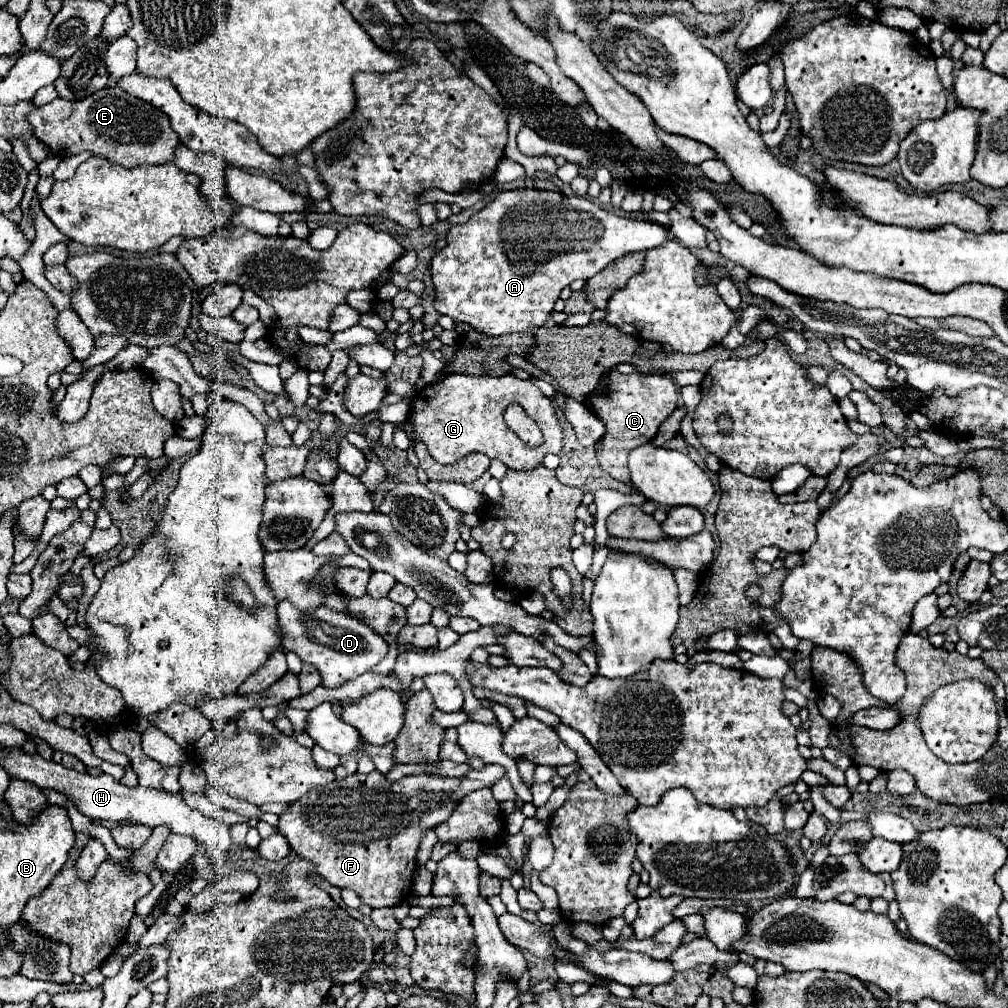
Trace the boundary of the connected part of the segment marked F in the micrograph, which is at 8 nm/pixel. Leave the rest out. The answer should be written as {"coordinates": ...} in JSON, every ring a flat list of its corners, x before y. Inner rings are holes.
{"coordinates":[[488,764,482,770,470,770,458,778,418,774,404,776,394,782,378,770,372,770,370,774,356,772,344,780,334,780,322,788,314,788,302,796,302,800,296,800,290,810,280,816,278,830,286,836,290,848,298,856,308,858,318,866,318,874,330,884,354,890,370,908,396,906,412,892,410,888,416,870,416,850,422,842,422,832,434,830,438,824,446,822,466,794,480,788,492,788,500,778,504,778,504,768,498,764]]}

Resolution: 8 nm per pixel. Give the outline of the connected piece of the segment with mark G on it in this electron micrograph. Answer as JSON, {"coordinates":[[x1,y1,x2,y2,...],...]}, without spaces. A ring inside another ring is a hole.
{"coordinates":[[448,374,442,380,428,384,422,392,416,392,410,410,410,420,416,428,416,440,428,446,432,458,440,464,454,464,472,452,480,452,488,458,502,460,508,468,530,470,542,462,546,454,558,454,562,450,562,428,556,418,556,408,528,380,504,376,466,376],[518,402,526,414,538,424,544,434,542,446,528,446,506,426,502,414,508,404]]}

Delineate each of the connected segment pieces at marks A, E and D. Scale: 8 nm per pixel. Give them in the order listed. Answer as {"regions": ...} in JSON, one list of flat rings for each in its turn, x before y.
{"regions":[[[516,188,500,192,488,206,472,214,466,224,456,224,446,234,446,248,432,258,432,282,436,288,434,308,456,322,466,322,482,334,524,334,542,326,560,290,572,280,590,280,616,258,662,246,670,240,670,228,658,222,622,218,602,210,590,198,564,196,550,190]],[[116,86,102,88,86,100,56,98,50,104,36,108,26,118,34,126,36,136,50,148,50,154,60,158,90,150,96,156,122,164,124,168,144,164,154,166,172,162,180,144,178,134,170,128,170,120,160,108,130,96]],[[288,600,280,602,276,606,276,612,284,634,282,646,286,650,296,652,300,660,314,664,326,688,338,688,340,684,346,684,362,676,366,670,376,666,388,654,386,640,368,626,354,620,352,616,328,610,324,606,318,606,312,612,298,612]]]}

